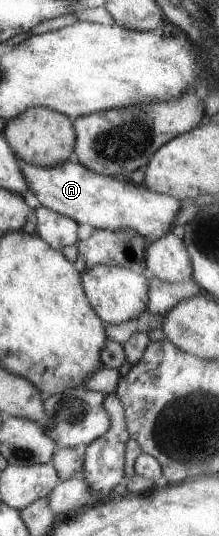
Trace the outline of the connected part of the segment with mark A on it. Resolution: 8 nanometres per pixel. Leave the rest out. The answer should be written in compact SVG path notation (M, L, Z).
M20 159L18 162L21 163L26 182L30 182L34 204L46 207L62 216L66 215L76 224L93 226L94 229L111 231L132 229L144 238L153 234L156 240L170 232L179 210L189 203L151 191L144 184L137 185L132 180L98 174L73 159L64 162L62 166L54 167L30 166Z

